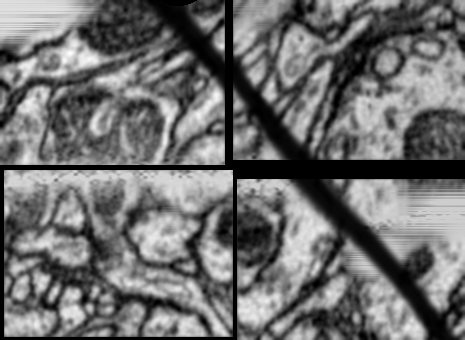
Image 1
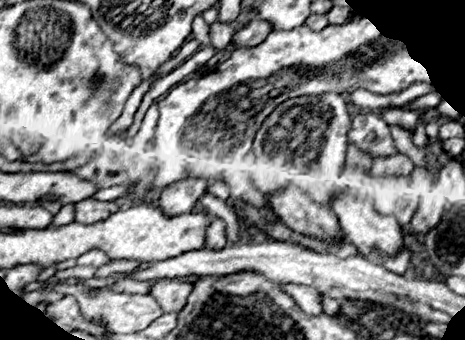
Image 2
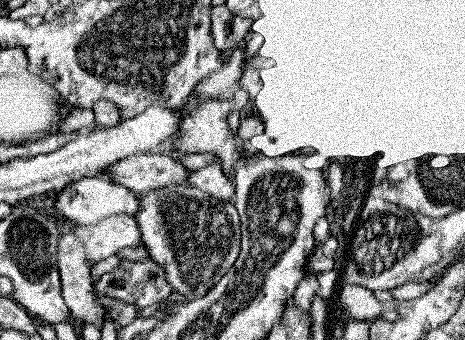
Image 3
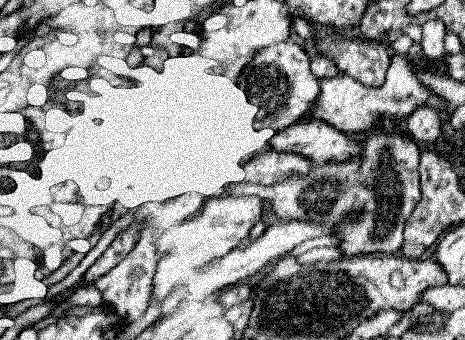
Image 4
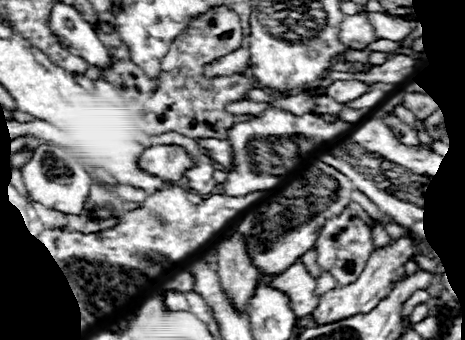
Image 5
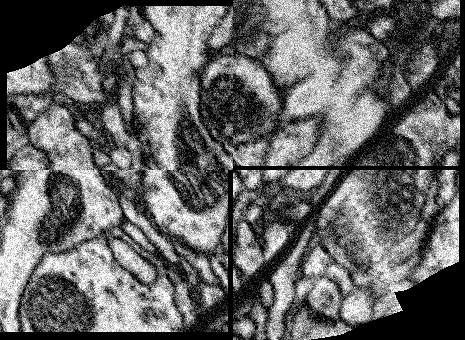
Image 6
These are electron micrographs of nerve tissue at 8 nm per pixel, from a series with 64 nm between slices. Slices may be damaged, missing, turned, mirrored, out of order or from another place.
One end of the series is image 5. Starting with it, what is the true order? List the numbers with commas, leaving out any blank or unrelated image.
5, 3, 2, 6, 4, 1

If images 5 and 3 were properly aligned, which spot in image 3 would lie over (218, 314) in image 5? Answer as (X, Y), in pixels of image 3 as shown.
(82, 149)

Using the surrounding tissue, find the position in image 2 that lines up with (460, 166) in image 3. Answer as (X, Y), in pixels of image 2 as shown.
(29, 27)

